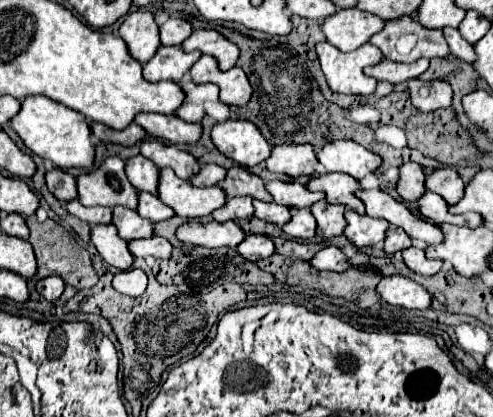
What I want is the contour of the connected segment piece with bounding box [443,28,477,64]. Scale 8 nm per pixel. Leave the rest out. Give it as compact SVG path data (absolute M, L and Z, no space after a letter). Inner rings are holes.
M445 28L443 34L445 34L445 40L447 40L453 56L457 56L457 58L461 58L461 60L465 60L465 62L469 62L469 64L471 64L473 60L477 60L477 54L473 52L473 46L459 34L459 30L455 30L455 28Z

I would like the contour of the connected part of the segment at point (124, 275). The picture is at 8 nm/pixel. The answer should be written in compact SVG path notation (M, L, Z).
M139 268L117 272L113 278L113 288L125 296L141 296L147 288L147 276Z

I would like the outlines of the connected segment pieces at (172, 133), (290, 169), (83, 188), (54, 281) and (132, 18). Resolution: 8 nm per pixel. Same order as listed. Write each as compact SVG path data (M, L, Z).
M137 114L135 122L143 126L145 132L153 138L161 138L171 144L189 144L201 138L201 124L189 124L177 116Z
M285 144L285 146L273 146L271 156L265 160L267 168L271 172L287 174L291 178L297 176L311 176L317 166L315 148L311 144Z
M105 158L101 166L77 176L77 198L83 206L127 206L137 208L137 190L125 176L123 160Z
M49 276L41 282L37 282L37 292L49 302L55 302L63 294L63 290L65 290L65 282L57 276Z
M139 10L129 14L119 28L119 36L125 40L131 56L141 64L145 64L149 56L153 56L155 50L161 46L159 28L149 10Z

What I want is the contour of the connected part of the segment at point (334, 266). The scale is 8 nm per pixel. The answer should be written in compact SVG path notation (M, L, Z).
M327 246L319 250L309 262L317 270L333 270L333 272L345 272L351 266L347 256L337 246Z

